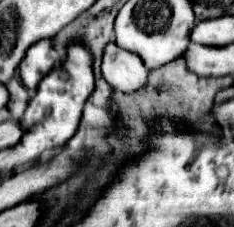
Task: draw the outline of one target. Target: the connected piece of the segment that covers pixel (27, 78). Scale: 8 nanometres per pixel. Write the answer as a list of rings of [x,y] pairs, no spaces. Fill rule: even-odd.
[[[42,39],[40,43],[32,45],[26,51],[26,57],[20,63],[20,79],[28,91],[36,91],[42,77],[48,75],[48,71],[52,71],[54,61],[48,55],[50,47],[52,47],[50,39]]]

